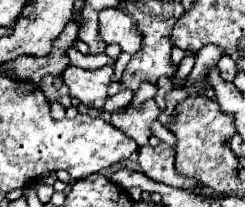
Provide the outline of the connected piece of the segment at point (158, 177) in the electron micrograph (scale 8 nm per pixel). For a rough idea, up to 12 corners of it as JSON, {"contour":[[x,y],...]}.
{"contour":[[141,147],[139,167],[153,181],[197,187],[175,173],[173,147]]}

